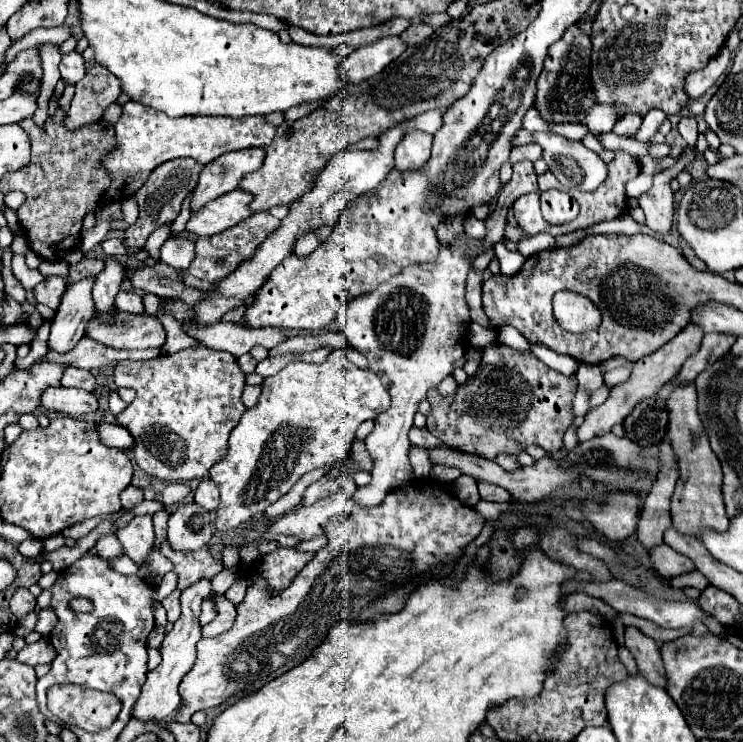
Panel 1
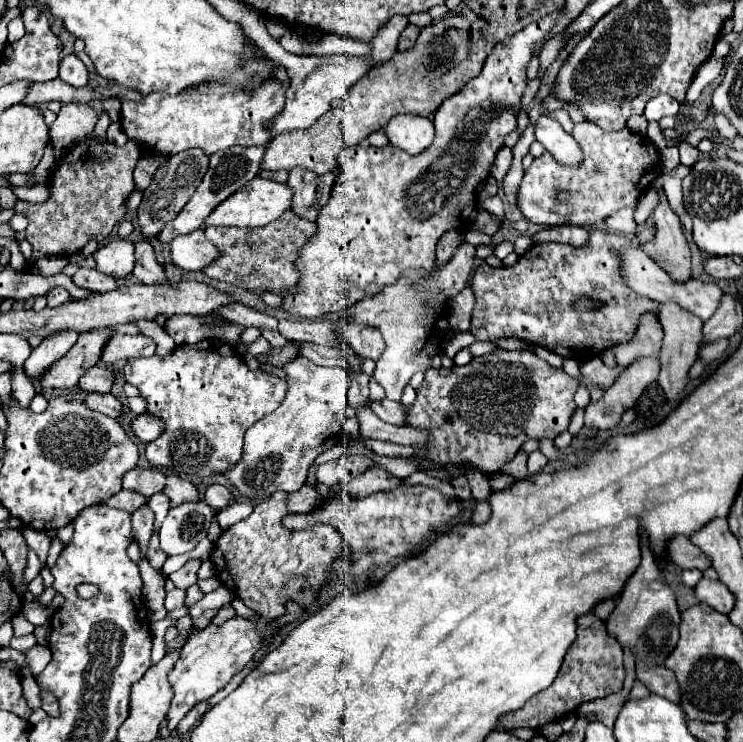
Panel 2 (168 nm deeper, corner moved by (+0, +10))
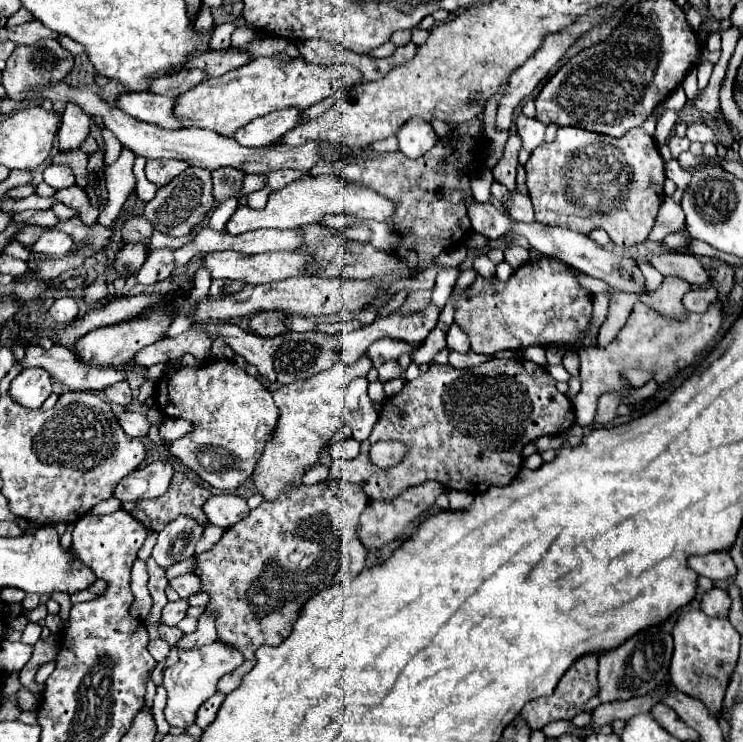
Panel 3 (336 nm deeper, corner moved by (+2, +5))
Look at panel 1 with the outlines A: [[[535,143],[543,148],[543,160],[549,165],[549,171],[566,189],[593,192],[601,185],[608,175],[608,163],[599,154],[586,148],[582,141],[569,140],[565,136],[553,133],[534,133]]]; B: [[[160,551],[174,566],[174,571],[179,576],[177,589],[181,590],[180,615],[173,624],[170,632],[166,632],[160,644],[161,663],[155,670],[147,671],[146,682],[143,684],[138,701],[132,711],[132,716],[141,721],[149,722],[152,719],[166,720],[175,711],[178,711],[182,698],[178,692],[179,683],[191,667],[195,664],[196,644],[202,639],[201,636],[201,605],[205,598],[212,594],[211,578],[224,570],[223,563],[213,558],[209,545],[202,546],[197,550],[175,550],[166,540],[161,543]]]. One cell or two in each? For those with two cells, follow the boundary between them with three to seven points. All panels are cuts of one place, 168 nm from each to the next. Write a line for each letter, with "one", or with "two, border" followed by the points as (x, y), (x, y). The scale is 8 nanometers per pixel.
A: one
B: two, border (210, 579), (208, 577), (200, 577), (181, 591)

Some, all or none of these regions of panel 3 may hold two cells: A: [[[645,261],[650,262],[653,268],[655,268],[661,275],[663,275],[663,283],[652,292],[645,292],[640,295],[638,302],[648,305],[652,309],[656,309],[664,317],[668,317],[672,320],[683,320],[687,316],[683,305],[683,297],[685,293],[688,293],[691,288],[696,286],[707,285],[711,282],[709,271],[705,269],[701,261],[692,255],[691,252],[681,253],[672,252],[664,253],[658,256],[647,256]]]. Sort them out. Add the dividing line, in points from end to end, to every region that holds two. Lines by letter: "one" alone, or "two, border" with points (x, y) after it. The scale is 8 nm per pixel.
A: two, border (663, 277), (668, 275), (680, 276), (693, 286)

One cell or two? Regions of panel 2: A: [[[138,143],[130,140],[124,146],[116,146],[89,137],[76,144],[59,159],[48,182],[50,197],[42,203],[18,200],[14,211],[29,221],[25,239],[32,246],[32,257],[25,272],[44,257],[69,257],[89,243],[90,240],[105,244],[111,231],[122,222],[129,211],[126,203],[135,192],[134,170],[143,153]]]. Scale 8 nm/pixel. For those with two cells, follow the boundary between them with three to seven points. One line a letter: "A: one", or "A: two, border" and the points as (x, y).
A: one

